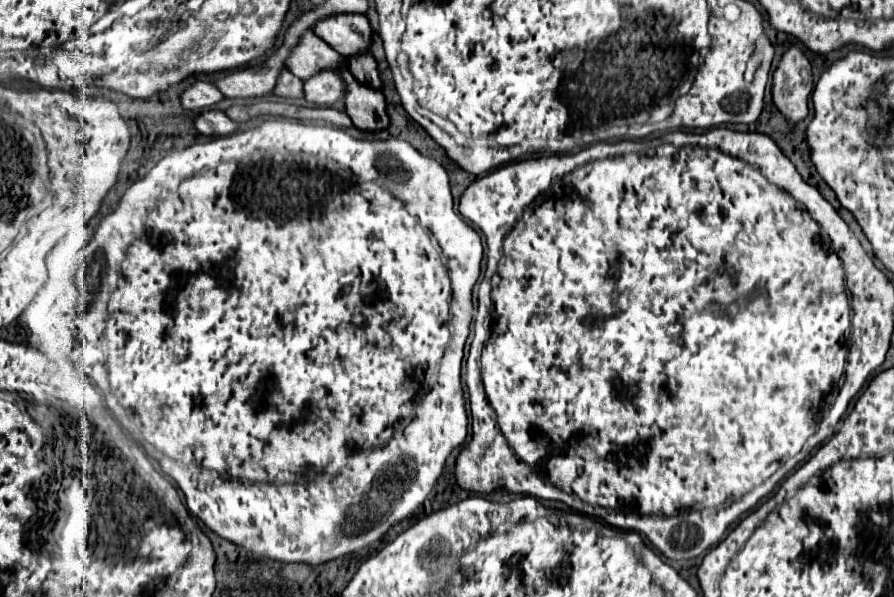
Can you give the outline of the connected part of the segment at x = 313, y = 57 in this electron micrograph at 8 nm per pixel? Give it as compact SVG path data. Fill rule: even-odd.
M306 33L288 59L288 69L302 81L318 75L324 69L338 73L338 69L346 65L348 59L340 57L340 53L336 53L326 41L322 41L314 33Z

